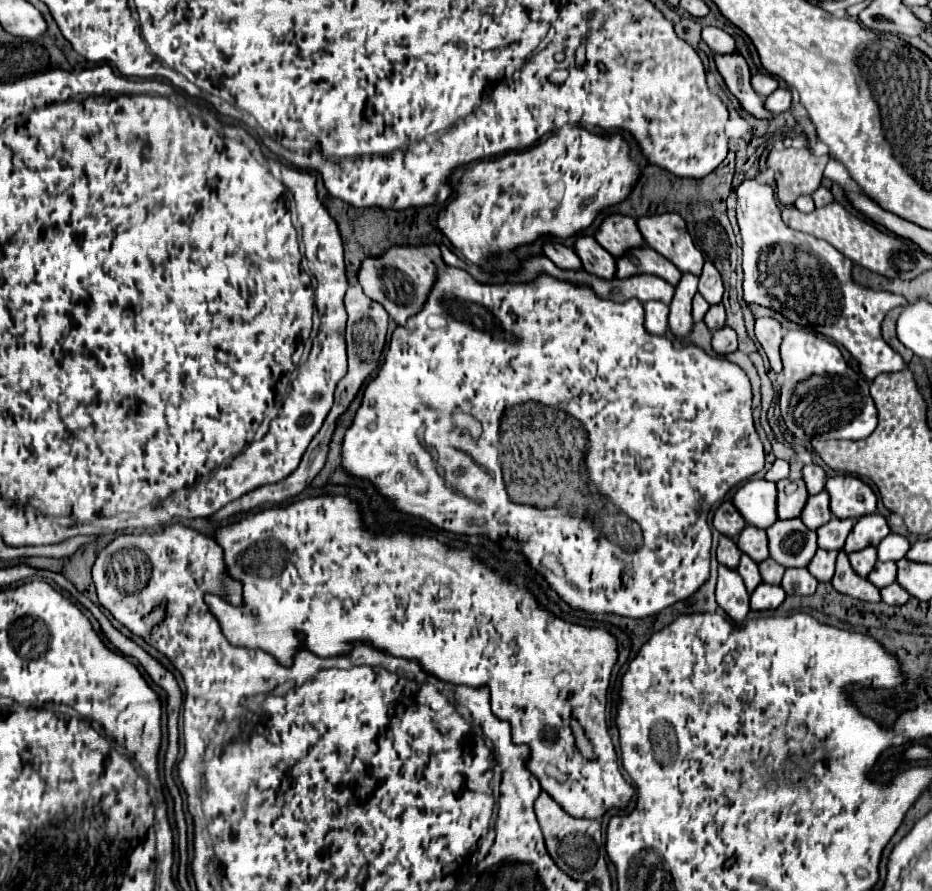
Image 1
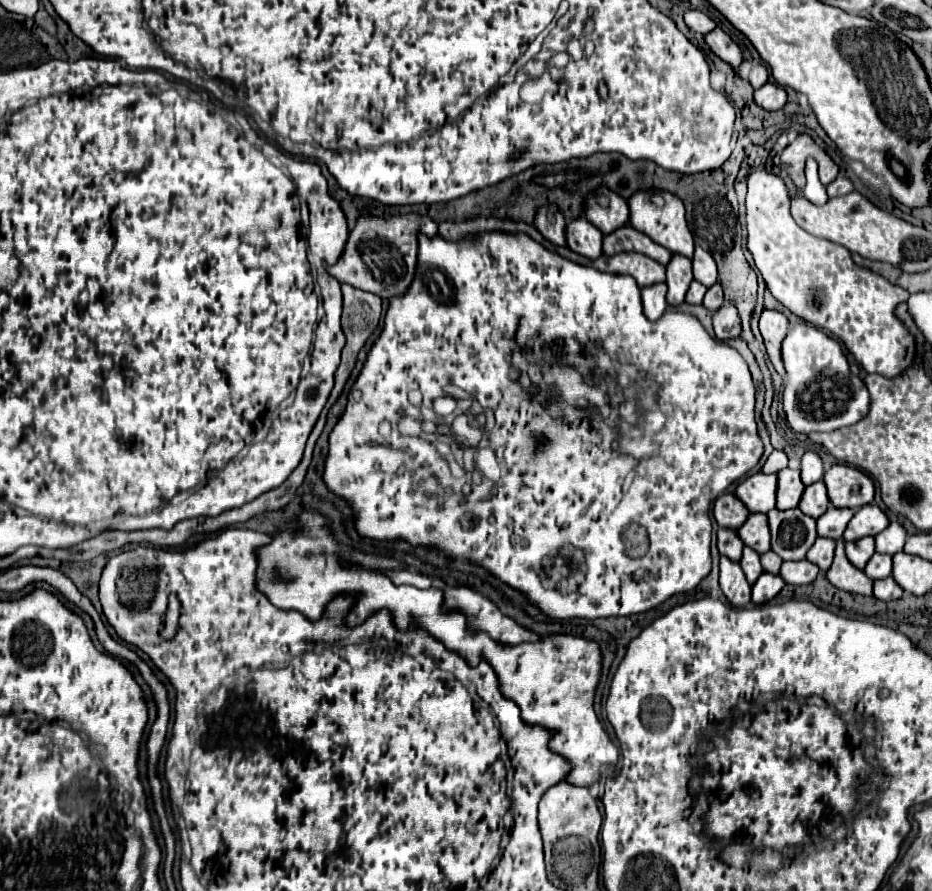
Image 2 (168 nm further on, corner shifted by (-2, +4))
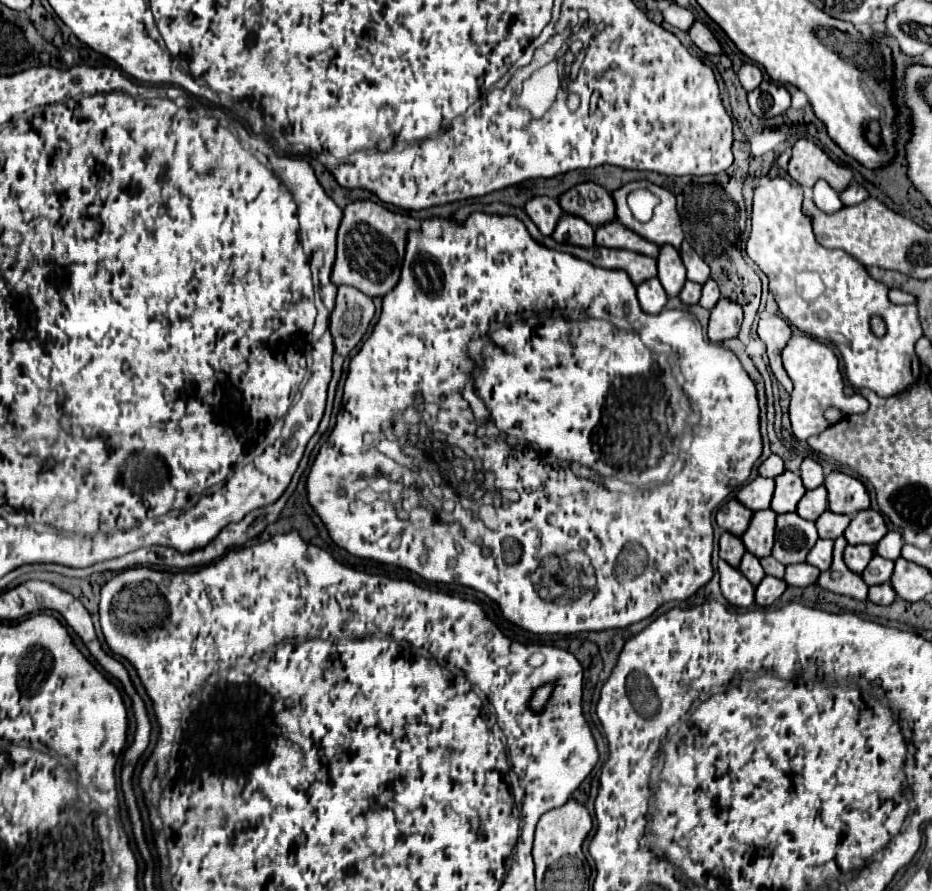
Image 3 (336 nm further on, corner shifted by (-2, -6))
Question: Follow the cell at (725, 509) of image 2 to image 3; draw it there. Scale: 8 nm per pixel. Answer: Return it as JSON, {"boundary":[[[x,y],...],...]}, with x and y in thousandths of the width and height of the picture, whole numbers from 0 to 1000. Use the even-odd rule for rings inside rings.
{"boundary":[[[783,559],[781,563],[777,563],[768,575],[770,590],[777,593],[779,597],[785,597],[788,602],[796,602],[800,597],[805,581],[807,581],[805,570],[794,566],[790,559]]]}

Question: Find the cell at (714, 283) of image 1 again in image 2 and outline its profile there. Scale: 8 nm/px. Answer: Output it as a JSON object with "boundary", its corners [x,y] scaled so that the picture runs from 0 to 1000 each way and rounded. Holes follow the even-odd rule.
{"boundary":[[[747,276],[742,299],[745,299],[745,314],[755,319],[758,323],[762,323],[762,321],[766,321],[770,316],[770,305],[768,305],[766,290],[762,287],[762,283],[753,281],[751,276]]]}

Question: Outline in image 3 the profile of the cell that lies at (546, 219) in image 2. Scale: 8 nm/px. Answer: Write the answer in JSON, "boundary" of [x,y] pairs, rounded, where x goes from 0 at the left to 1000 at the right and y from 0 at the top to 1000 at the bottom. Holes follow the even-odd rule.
{"boundary":[[[590,220],[569,222],[564,227],[562,236],[567,238],[567,242],[571,245],[571,249],[579,256],[579,260],[584,265],[590,265],[594,260],[594,254],[599,251],[599,245],[603,242],[603,233],[601,233],[599,224],[590,222]]]}

